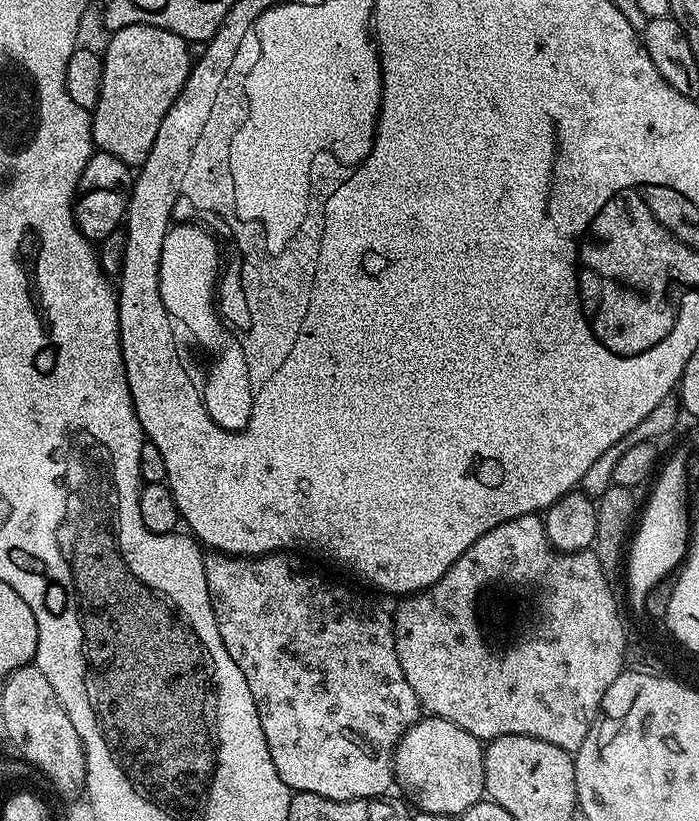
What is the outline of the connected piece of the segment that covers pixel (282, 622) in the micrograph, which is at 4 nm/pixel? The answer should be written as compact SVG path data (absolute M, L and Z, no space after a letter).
M209 551L204 557L206 570L206 586L210 590L210 602L214 606L214 618L218 618L218 634L222 634L222 642L226 646L226 654L238 662L238 670L246 678L246 686L250 686L250 694L254 694L254 706L258 706L258 714L262 722L262 734L266 734L266 742L270 750L270 758L274 762L274 770L278 770L278 778L286 782L293 792L309 792L318 794L327 800L375 800L383 797L388 787L394 784L394 757L400 739L421 719L420 700L410 690L410 682L406 682L406 674L402 674L402 662L398 662L398 650L392 625L393 613L379 608L372 600L343 588L340 584L331 584L320 576L311 576L308 572L296 572L294 565L284 554L266 556L225 556L223 552Z

